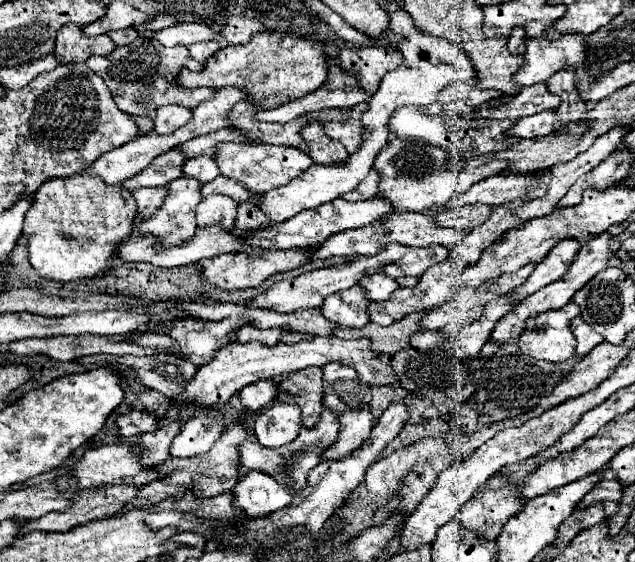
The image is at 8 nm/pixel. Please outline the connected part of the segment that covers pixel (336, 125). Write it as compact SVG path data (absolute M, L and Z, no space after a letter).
M356 104L352 108L348 108L348 118L344 122L320 122L324 132L342 142L344 148L348 150L348 154L354 154L358 150L358 146L352 146L352 144L360 144L362 140L362 122L360 122L360 116L368 110L368 104Z

